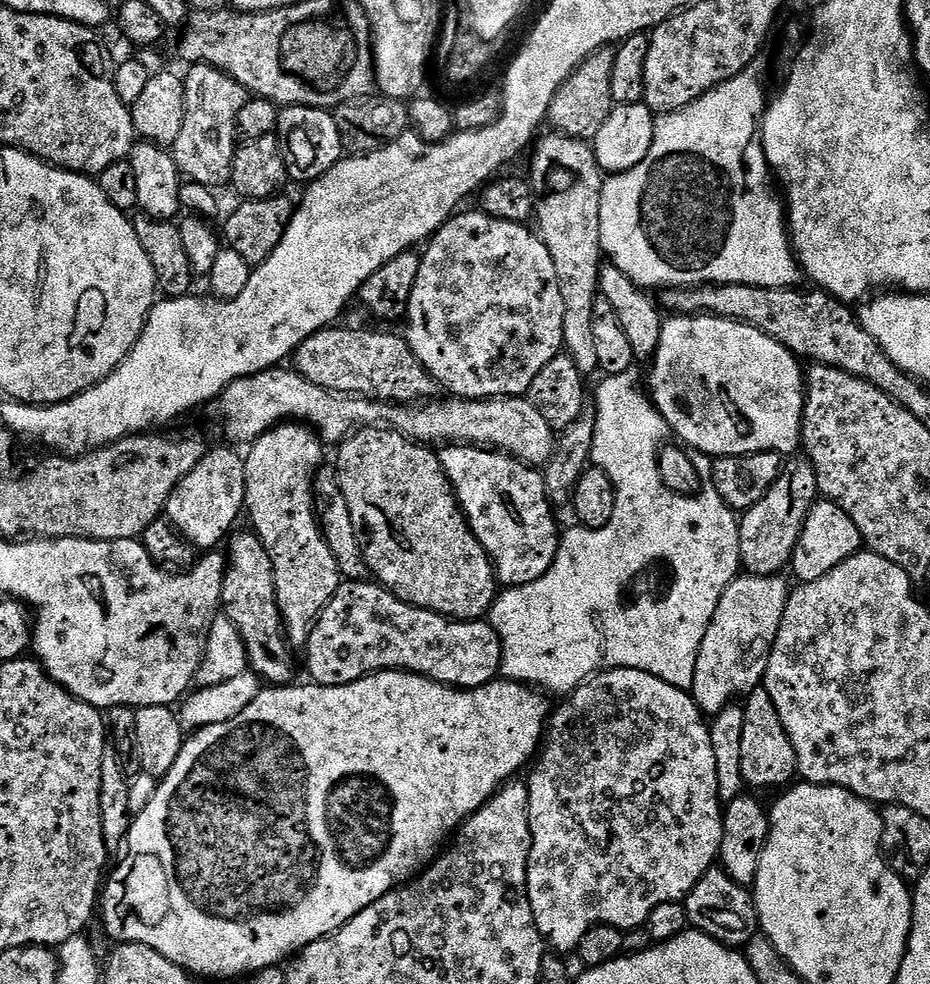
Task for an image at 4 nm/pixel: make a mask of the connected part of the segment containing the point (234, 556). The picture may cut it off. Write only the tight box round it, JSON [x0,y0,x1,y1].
[221,532,297,686]

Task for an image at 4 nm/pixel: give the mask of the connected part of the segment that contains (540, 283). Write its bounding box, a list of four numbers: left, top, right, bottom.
[408,210,564,397]

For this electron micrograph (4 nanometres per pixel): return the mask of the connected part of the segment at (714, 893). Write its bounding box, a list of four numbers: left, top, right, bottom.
[683,867,760,949]

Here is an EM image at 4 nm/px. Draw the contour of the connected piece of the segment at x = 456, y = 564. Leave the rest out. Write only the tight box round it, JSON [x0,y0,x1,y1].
[334,426,498,620]

